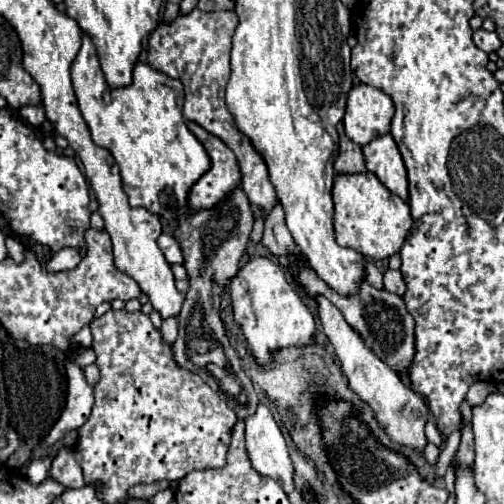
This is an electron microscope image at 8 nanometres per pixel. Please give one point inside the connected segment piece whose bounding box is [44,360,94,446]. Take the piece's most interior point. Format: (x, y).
(79, 403)

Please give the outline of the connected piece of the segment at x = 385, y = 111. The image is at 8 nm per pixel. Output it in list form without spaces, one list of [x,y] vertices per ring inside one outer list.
[[[360,84],[354,86],[348,94],[346,114],[342,122],[346,128],[346,136],[356,144],[366,146],[374,138],[390,132],[392,116],[392,98],[378,88]]]

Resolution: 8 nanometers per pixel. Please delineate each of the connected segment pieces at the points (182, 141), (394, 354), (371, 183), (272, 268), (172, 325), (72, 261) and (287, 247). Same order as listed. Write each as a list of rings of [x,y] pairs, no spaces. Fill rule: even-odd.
[[[82,34],[80,52],[72,62],[72,84],[92,140],[110,150],[120,166],[130,206],[144,206],[166,222],[176,222],[190,214],[188,190],[192,188],[192,182],[208,170],[210,158],[182,118],[182,82],[144,62],[136,62],[132,84],[128,88],[110,90],[96,56],[96,48],[90,36]],[[104,92],[110,92],[108,104],[104,102]]]
[[[304,266],[304,270],[300,270],[298,280],[302,288],[308,292],[308,296],[314,298],[318,294],[324,294],[336,308],[340,308],[348,324],[356,332],[360,332],[360,336],[368,342],[368,348],[376,356],[384,358],[384,362],[388,362],[396,372],[408,370],[412,362],[412,354],[414,354],[414,326],[412,326],[412,316],[408,314],[404,300],[400,296],[390,294],[388,290],[376,290],[368,282],[360,286],[358,296],[340,296],[324,280],[320,280],[318,274],[310,266]]]
[[[372,172],[364,174],[336,174],[334,178],[334,230],[336,242],[346,248],[360,250],[364,256],[374,260],[390,258],[400,250],[408,230],[412,226],[412,216],[408,204],[390,194],[388,188]]]
[[[254,258],[240,268],[226,288],[232,294],[234,320],[242,326],[248,348],[260,364],[270,362],[270,352],[284,346],[304,346],[314,336],[314,316],[300,294],[286,280],[286,272],[270,258]]]
[[[174,316],[166,318],[162,322],[162,334],[164,334],[164,340],[170,342],[170,344],[176,340],[176,336],[178,336],[178,320]]]
[[[62,248],[58,254],[54,254],[54,258],[50,260],[50,264],[46,266],[48,270],[72,270],[72,266],[76,266],[80,262],[80,248]]]
[[[280,202],[274,204],[274,208],[268,212],[266,216],[266,224],[264,224],[264,236],[262,236],[262,244],[274,254],[274,256],[286,256],[290,252],[296,250],[292,234],[284,222],[284,210],[280,206]]]

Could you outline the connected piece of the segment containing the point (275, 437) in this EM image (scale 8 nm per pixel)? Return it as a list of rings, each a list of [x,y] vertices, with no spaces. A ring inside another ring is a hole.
[[[264,404],[258,406],[258,410],[252,418],[246,418],[246,452],[248,452],[252,468],[260,476],[276,480],[284,488],[286,494],[290,494],[294,490],[294,466],[292,466],[292,460],[290,460],[290,454],[288,454],[286,440],[280,432],[278,424],[274,422],[268,406],[264,406]]]

